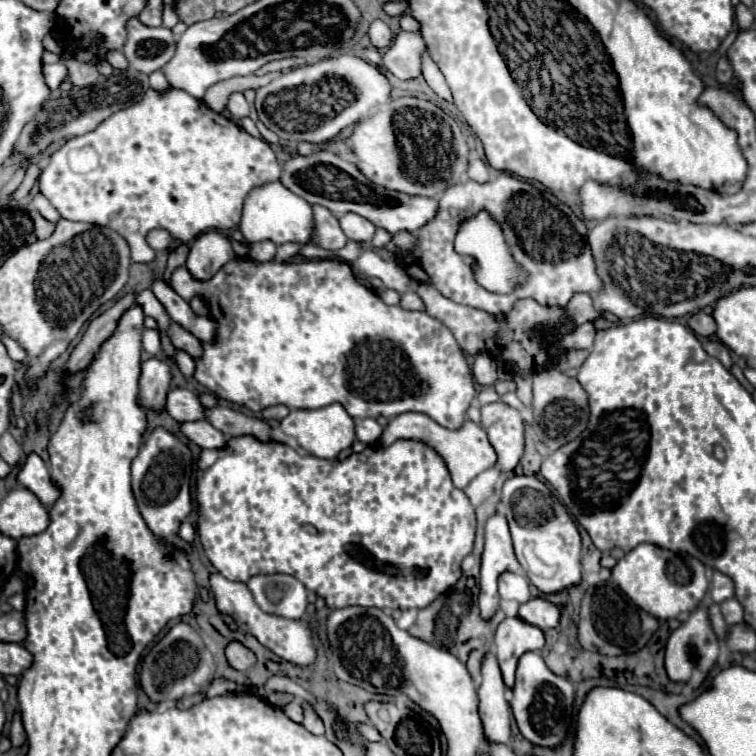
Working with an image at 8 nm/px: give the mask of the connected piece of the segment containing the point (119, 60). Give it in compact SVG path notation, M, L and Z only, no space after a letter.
M110 50L110 54L106 54L104 58L106 62L110 62L112 68L118 68L118 70L126 70L128 68L128 62L126 62L126 56L120 52L120 50Z

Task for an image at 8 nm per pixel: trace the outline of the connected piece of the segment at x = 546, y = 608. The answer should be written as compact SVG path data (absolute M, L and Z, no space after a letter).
M530 598L530 602L524 602L520 606L518 616L534 626L540 626L542 630L548 630L560 624L560 612L560 604L552 604L546 598Z

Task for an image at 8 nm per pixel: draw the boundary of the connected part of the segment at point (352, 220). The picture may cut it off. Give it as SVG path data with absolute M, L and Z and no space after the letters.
M344 214L338 218L338 222L342 226L342 232L348 236L348 240L354 242L370 242L376 232L376 226L358 214Z

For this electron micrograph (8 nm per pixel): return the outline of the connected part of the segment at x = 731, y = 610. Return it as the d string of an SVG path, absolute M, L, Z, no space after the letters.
M728 598L726 602L720 604L720 608L722 608L722 616L726 618L726 624L732 626L732 624L742 622L744 610L742 610L742 604L740 604L736 598Z

